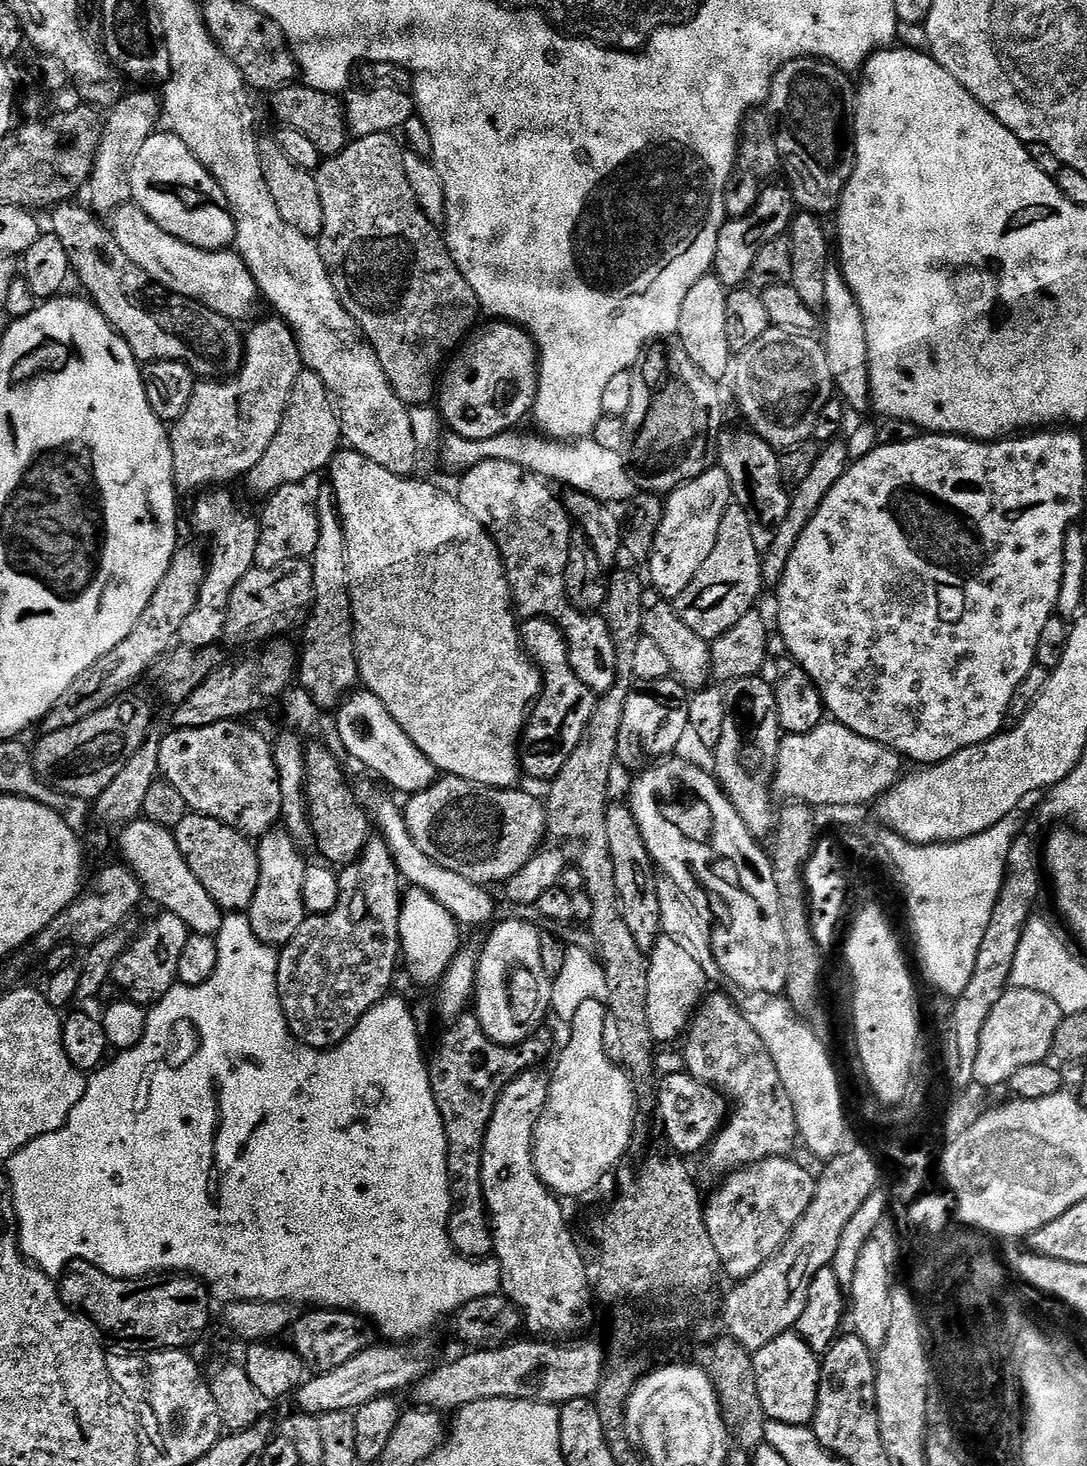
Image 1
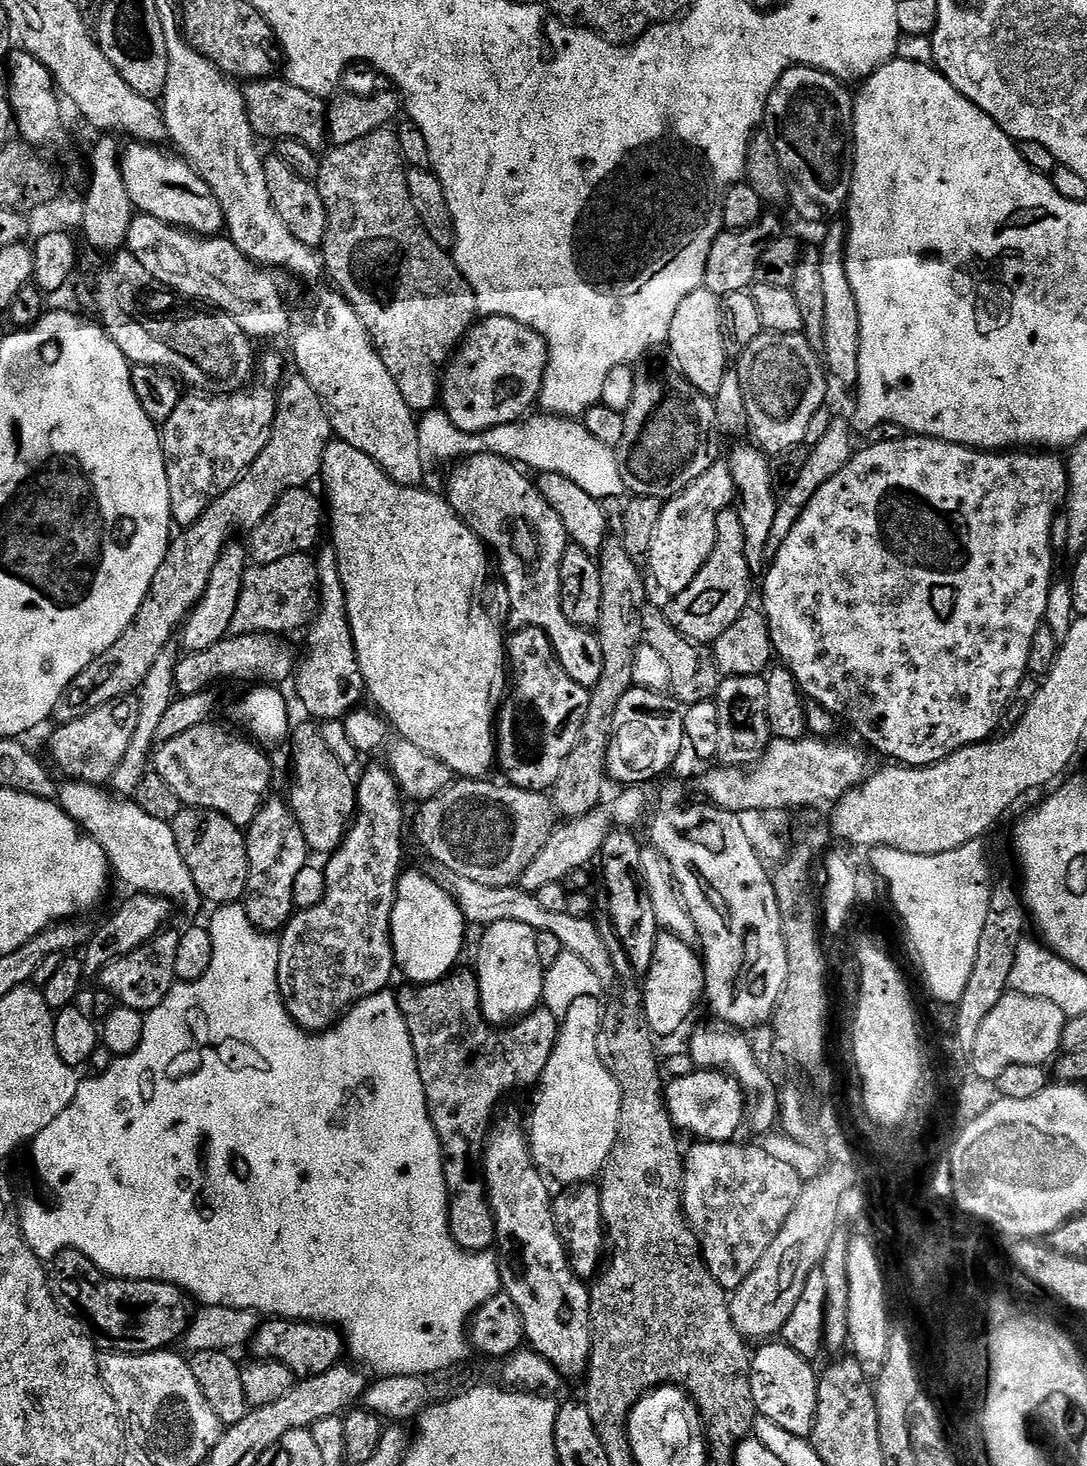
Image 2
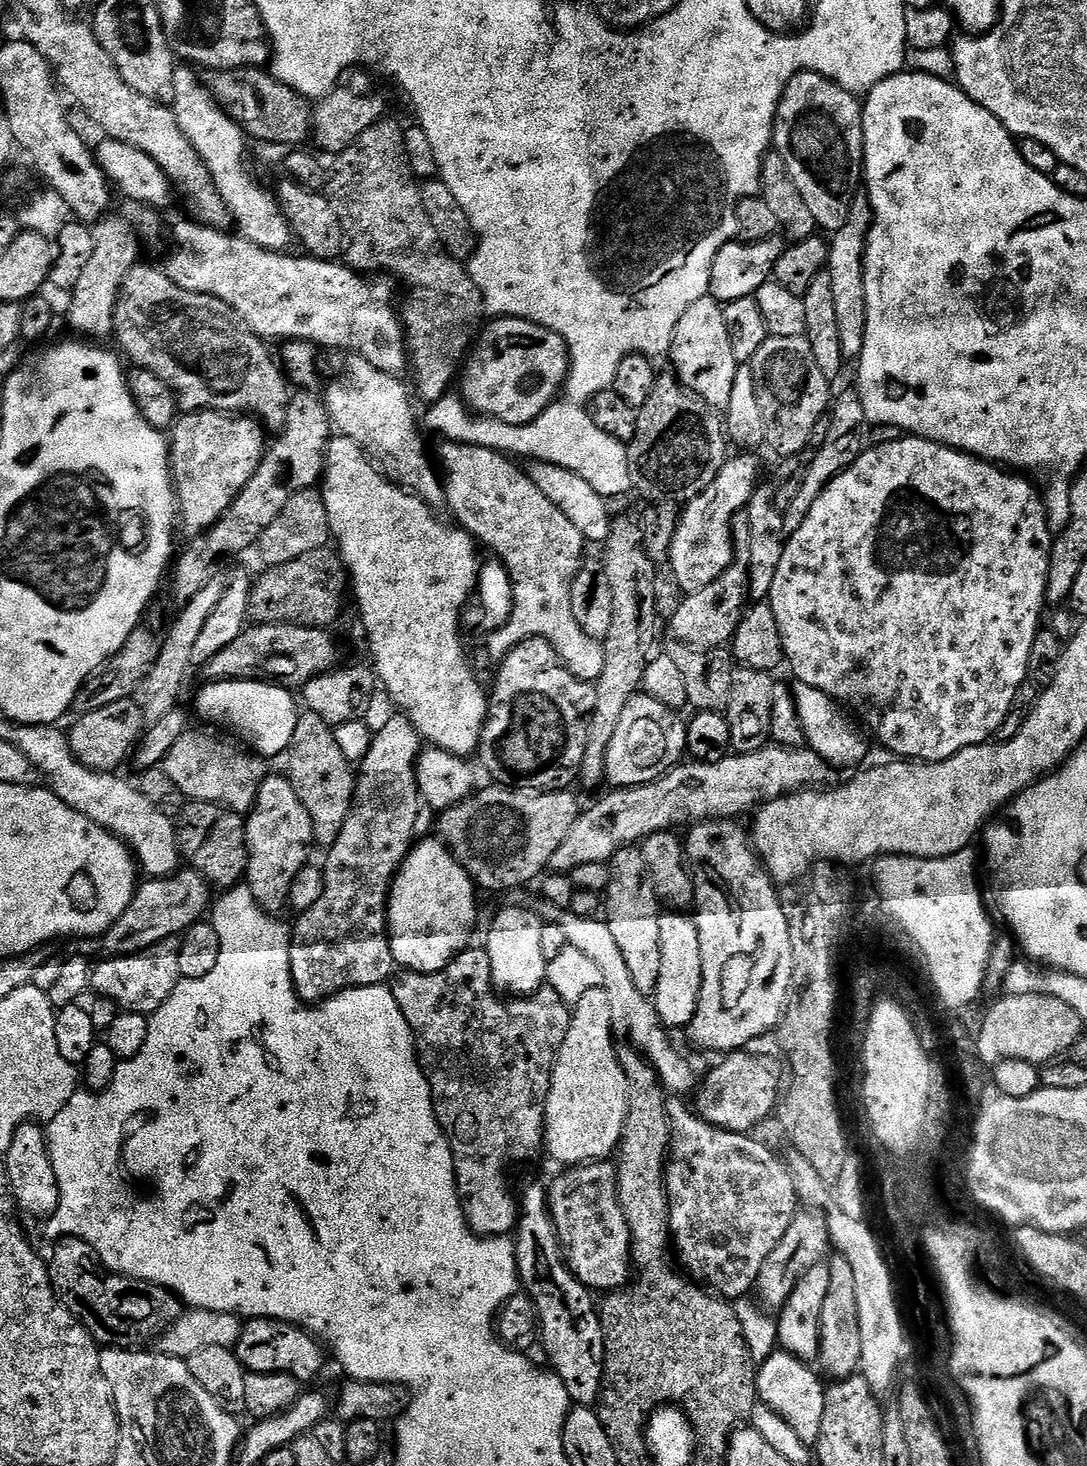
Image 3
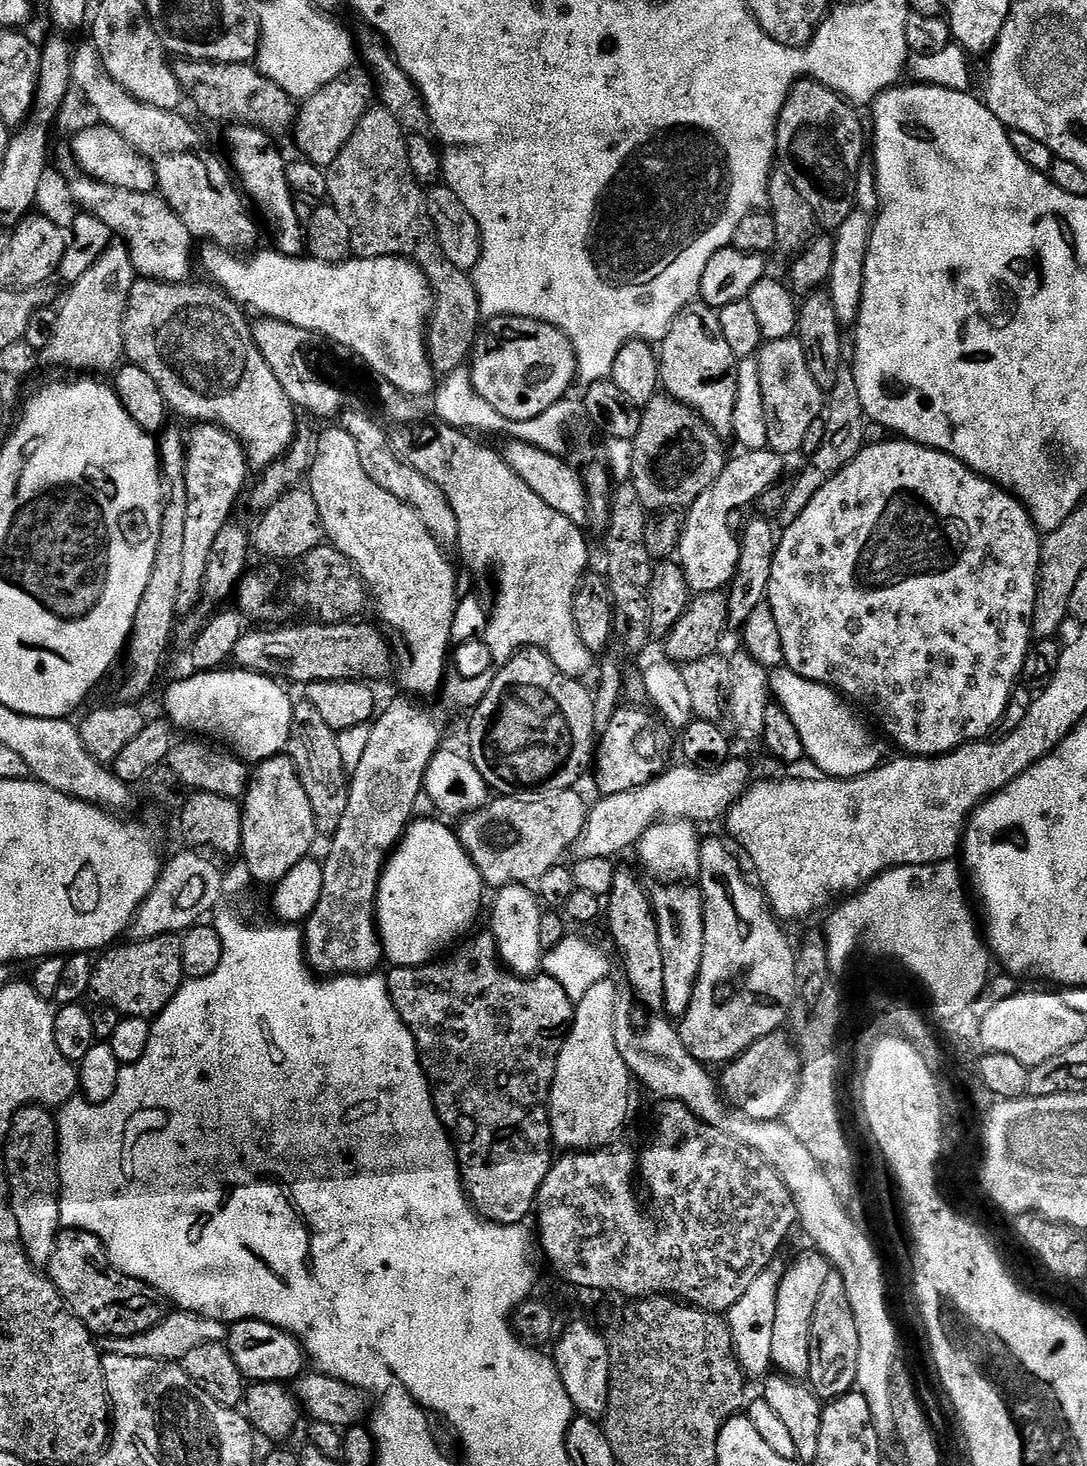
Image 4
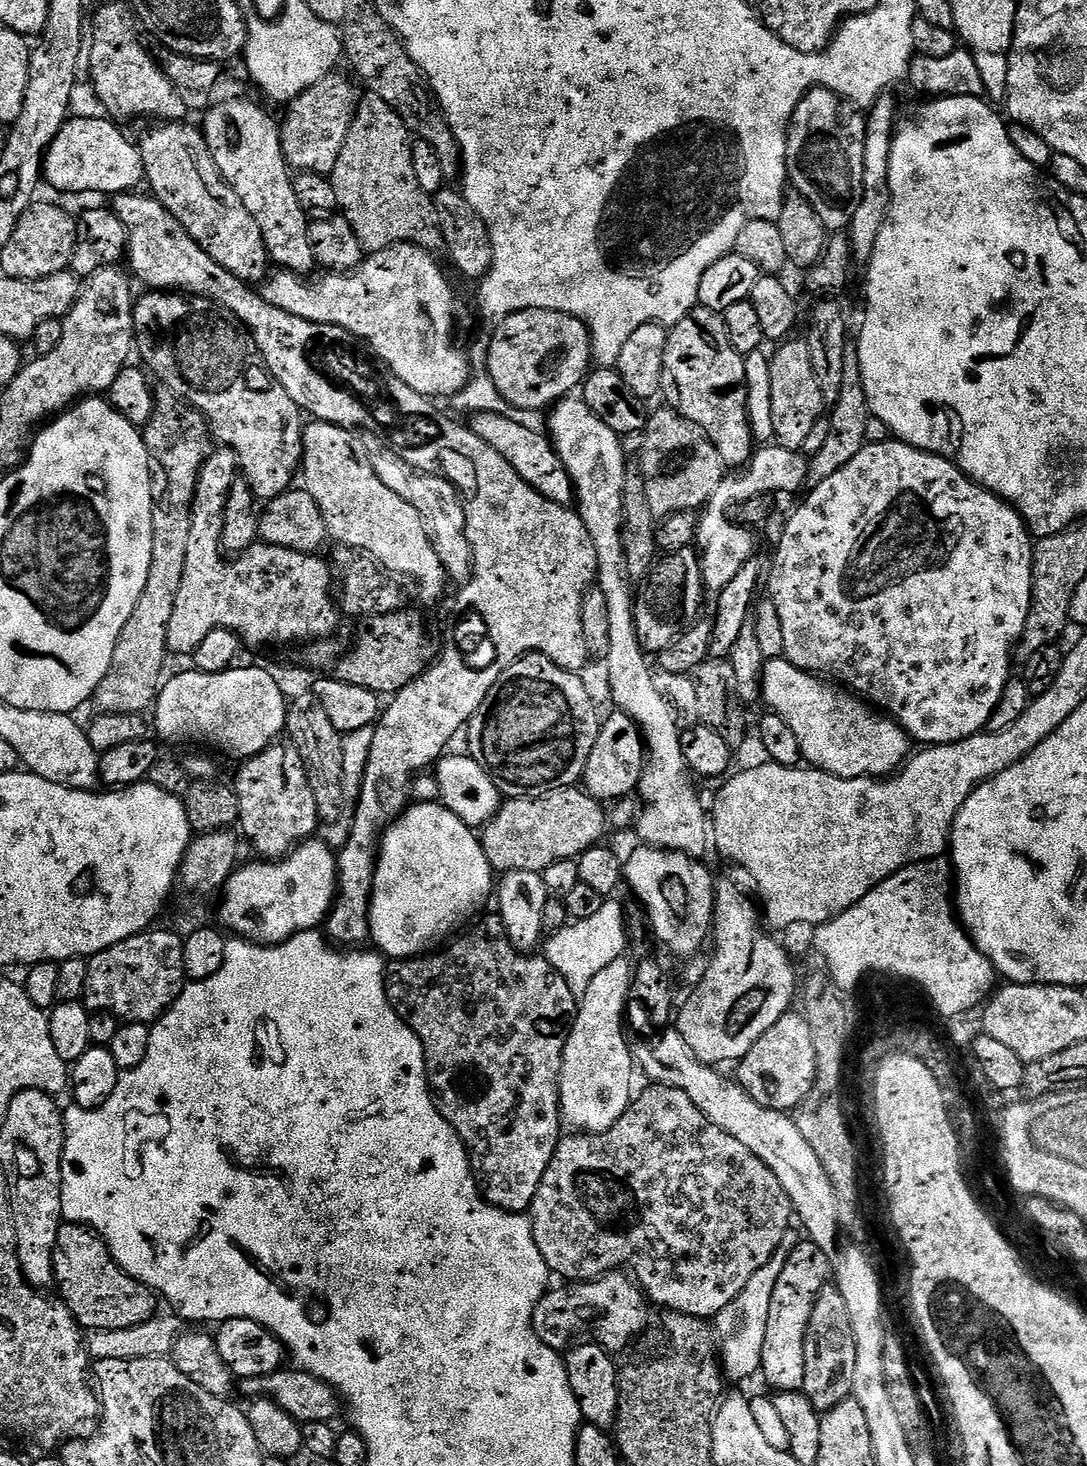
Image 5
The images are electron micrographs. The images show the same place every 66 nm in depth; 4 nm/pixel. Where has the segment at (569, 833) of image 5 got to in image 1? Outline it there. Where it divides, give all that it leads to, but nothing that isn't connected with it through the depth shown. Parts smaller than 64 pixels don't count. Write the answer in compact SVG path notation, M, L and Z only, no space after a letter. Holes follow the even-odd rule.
M445 775L426 790L413 792L403 805L404 822L414 846L426 854L438 866L481 886L503 885L505 880L518 874L522 866L536 855L541 847L540 839L546 836L546 808L528 792L516 788L481 788L467 784L462 778Z

